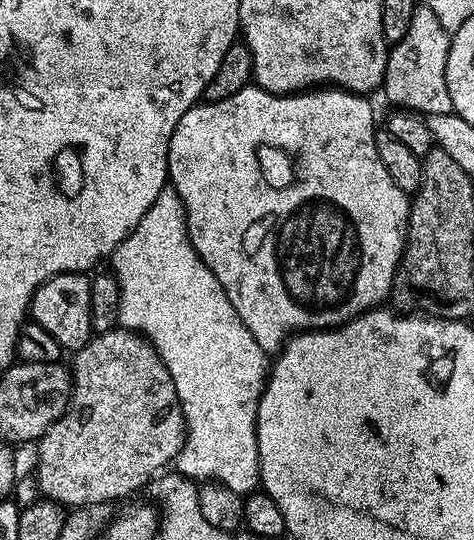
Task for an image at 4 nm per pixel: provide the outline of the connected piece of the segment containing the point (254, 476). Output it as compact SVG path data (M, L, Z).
M164 188L157 196L157 200L153 200L153 204L149 204L149 212L145 212L145 216L141 216L141 224L137 224L137 228L133 228L133 232L129 232L127 239L115 249L115 253L109 259L109 265L111 265L109 266L110 273L114 274L121 292L119 326L124 330L134 330L136 334L142 334L151 343L151 346L161 356L161 360L173 380L173 388L179 397L179 408L183 412L187 438L183 441L179 455L174 460L174 469L199 484L213 481L240 496L252 493L260 485L259 449L257 448L255 425L257 424L257 408L263 395L263 387L266 386L269 377L269 356L263 351L261 344L257 344L257 340L253 340L253 332L249 332L249 328L245 328L241 316L237 316L229 296L225 296L225 288L221 288L217 276L213 276L213 272L193 248L187 235L187 213L176 190Z

